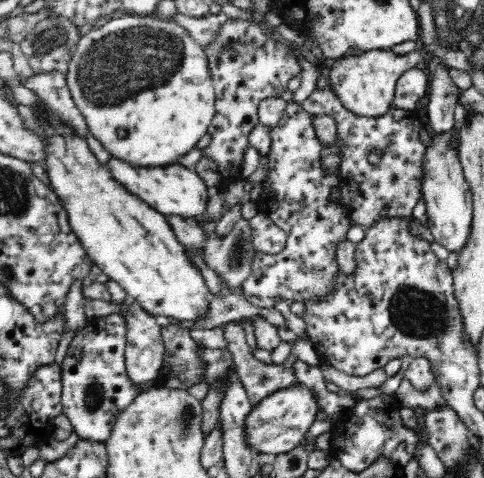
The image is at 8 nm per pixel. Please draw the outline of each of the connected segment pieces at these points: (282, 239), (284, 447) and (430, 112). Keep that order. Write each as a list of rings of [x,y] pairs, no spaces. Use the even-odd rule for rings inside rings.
[[[258,212],[248,220],[254,231],[254,245],[264,254],[280,254],[287,245],[286,231],[276,225],[268,213]]]
[[[298,381],[273,392],[258,402],[258,406],[248,414],[247,431],[250,448],[260,454],[287,453],[302,444],[305,434],[311,429],[316,418],[321,416],[320,400],[314,390]]]
[[[441,63],[434,72],[429,102],[427,104],[427,118],[436,134],[442,135],[454,129],[454,109],[458,104],[459,89],[449,77],[448,69]]]

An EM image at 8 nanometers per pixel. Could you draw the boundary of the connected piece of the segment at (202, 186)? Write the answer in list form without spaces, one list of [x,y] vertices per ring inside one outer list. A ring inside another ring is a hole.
[[[110,158],[112,177],[125,187],[130,193],[144,201],[150,208],[157,210],[160,214],[172,216],[177,214],[182,218],[201,218],[206,215],[208,208],[208,185],[193,168],[182,164],[164,166],[155,169],[137,169],[115,158]]]

